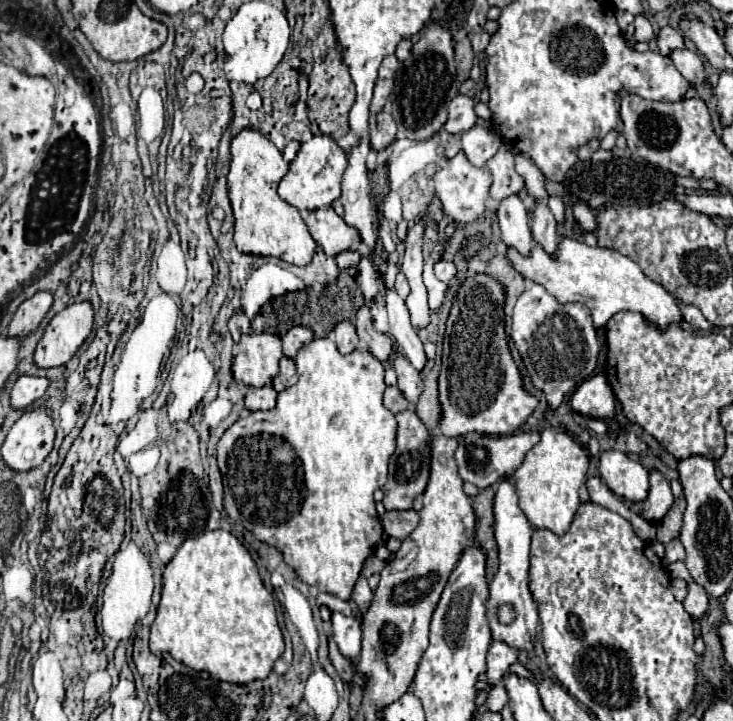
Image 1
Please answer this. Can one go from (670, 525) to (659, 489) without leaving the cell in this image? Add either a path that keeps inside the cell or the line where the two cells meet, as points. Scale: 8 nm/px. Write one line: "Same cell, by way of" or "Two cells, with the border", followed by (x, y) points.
Two cells, with the border (655, 524), (658, 524), (666, 516), (666, 513), (668, 513), (668, 511), (672, 508), (672, 505), (674, 504), (674, 496), (671, 490), (671, 482)

